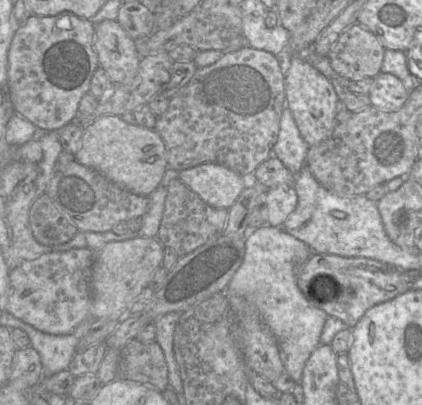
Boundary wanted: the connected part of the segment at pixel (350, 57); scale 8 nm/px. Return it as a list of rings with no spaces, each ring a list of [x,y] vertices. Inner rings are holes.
[[[355,23],[332,46],[328,58],[333,70],[349,80],[374,78],[381,73],[385,48],[367,28]]]

